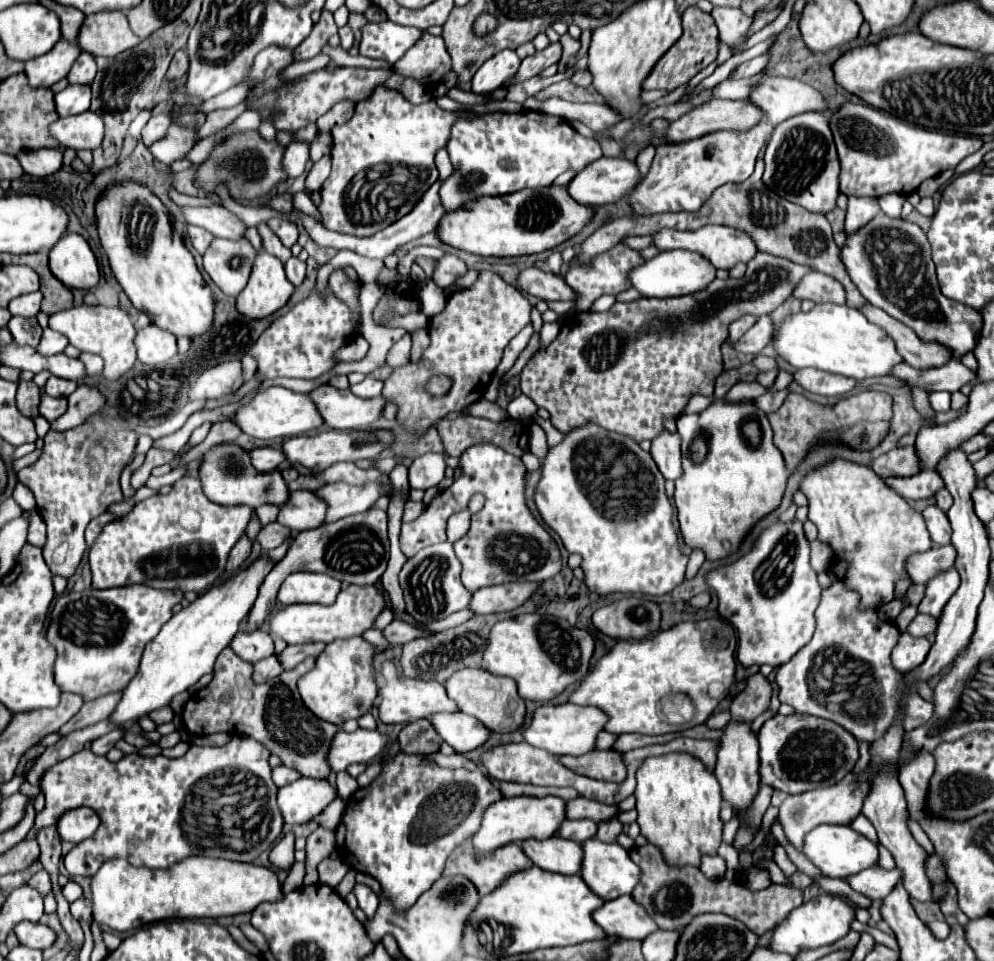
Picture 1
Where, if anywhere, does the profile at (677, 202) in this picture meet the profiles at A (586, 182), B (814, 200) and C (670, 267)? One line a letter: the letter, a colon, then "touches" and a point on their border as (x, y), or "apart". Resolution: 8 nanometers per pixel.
A: touches (636, 187)
B: touches (770, 135)
C: apart

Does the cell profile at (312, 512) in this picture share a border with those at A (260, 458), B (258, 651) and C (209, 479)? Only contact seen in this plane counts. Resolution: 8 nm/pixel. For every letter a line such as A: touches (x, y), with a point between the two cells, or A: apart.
A: apart
B: apart
C: touches (287, 502)

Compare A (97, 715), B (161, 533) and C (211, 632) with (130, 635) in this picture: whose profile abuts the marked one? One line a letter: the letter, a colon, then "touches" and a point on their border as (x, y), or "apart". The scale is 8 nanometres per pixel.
A: touches (103, 694)
B: touches (140, 584)
C: touches (143, 650)

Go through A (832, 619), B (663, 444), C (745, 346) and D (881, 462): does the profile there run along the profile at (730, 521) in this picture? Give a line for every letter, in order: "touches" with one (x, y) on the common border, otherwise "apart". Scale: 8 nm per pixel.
A: apart
B: touches (681, 457)
C: apart
D: apart

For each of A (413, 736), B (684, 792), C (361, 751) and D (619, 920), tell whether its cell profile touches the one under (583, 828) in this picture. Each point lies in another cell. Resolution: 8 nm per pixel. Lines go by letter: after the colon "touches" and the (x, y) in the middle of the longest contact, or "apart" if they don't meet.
A: apart
B: apart
C: apart
D: apart

